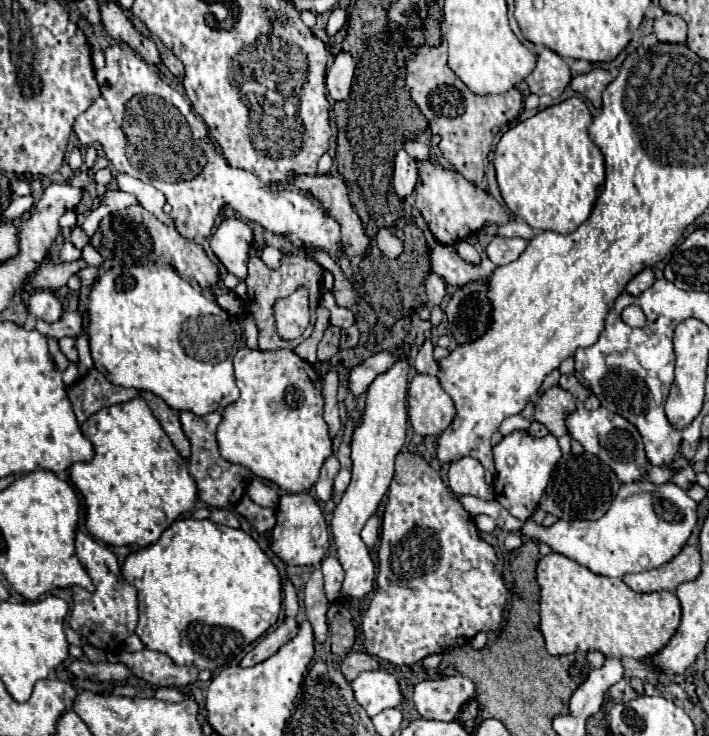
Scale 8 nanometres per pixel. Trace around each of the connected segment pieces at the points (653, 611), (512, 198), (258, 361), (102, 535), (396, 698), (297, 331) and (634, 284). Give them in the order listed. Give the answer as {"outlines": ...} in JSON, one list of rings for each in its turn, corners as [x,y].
{"outlines":[[[[551,552],[537,564],[541,586],[541,632],[549,654],[587,654],[599,650],[603,656],[651,660],[681,624],[681,604],[675,592],[633,592],[621,578],[593,574],[575,560]]],[[[569,98],[561,104],[537,112],[533,118],[519,122],[517,126],[513,126],[501,136],[493,160],[501,196],[507,208],[515,216],[521,216],[533,230],[551,230],[559,234],[569,234],[589,218],[595,200],[603,190],[603,180],[605,180],[603,154],[597,148],[597,144],[589,138],[587,132],[591,120],[593,116],[587,104],[581,98]]],[[[241,348],[235,358],[235,378],[241,390],[237,402],[229,404],[223,410],[223,422],[217,430],[217,442],[221,456],[233,464],[249,468],[259,478],[265,478],[277,484],[289,494],[299,494],[311,490],[317,480],[323,462],[333,454],[333,442],[327,432],[327,422],[323,420],[323,396],[321,396],[321,378],[315,368],[301,360],[293,350],[261,352]]],[[[143,398],[99,410],[81,424],[81,430],[91,440],[95,456],[91,462],[73,464],[71,476],[83,496],[91,536],[111,546],[145,548],[155,544],[177,518],[193,510],[195,480]]],[[[387,670],[361,672],[353,682],[355,700],[363,706],[367,716],[377,716],[387,708],[397,708],[403,702],[399,680]]],[[[297,288],[291,296],[275,302],[275,326],[283,340],[295,340],[305,332],[309,326],[307,288]]],[[[647,268],[647,270],[639,272],[639,274],[637,274],[629,284],[627,284],[625,292],[627,292],[627,294],[631,294],[631,296],[639,296],[639,294],[641,294],[641,292],[645,292],[653,282],[655,282],[653,272]]]]}

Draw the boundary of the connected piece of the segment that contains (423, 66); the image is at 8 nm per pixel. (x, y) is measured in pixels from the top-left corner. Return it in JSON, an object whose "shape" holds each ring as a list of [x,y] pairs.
{"shape":[[[441,40],[437,48],[421,48],[415,58],[407,64],[407,88],[415,104],[423,110],[429,120],[429,128],[433,134],[441,136],[439,150],[447,162],[469,182],[481,184],[487,156],[491,152],[493,128],[497,124],[509,124],[521,110],[523,98],[517,88],[511,88],[497,96],[475,96],[467,90],[467,86],[453,74],[447,64],[447,44]]]}

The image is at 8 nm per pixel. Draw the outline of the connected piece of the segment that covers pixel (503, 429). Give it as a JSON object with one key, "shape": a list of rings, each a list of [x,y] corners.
{"shape":[[[515,414],[515,416],[509,416],[509,418],[505,418],[505,420],[501,422],[499,432],[501,432],[503,436],[507,436],[511,430],[527,430],[529,424],[531,424],[531,422],[525,420],[521,414]]]}

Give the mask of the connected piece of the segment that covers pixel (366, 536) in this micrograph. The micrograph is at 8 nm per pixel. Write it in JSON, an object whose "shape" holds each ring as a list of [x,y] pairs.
{"shape":[[[371,516],[367,520],[367,524],[365,524],[363,532],[361,532],[361,538],[363,538],[363,542],[367,546],[373,546],[377,542],[377,538],[379,538],[379,516]]]}

